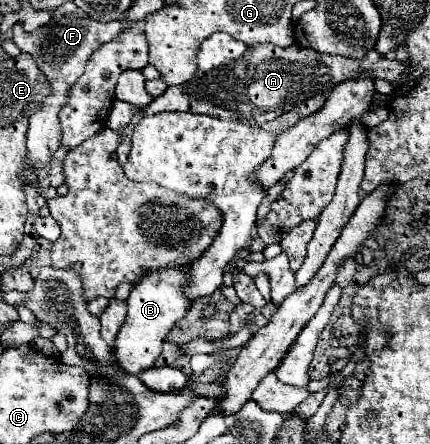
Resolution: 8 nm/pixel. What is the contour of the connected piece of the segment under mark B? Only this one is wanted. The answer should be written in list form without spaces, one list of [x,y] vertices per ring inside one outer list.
[[[163,269],[143,277],[139,283],[133,285],[133,291],[127,299],[127,317],[121,325],[117,339],[113,343],[113,357],[115,365],[123,369],[127,375],[139,375],[145,369],[151,369],[155,359],[161,355],[161,345],[171,331],[171,327],[185,317],[191,301],[183,293],[183,285],[187,281],[187,269]]]

